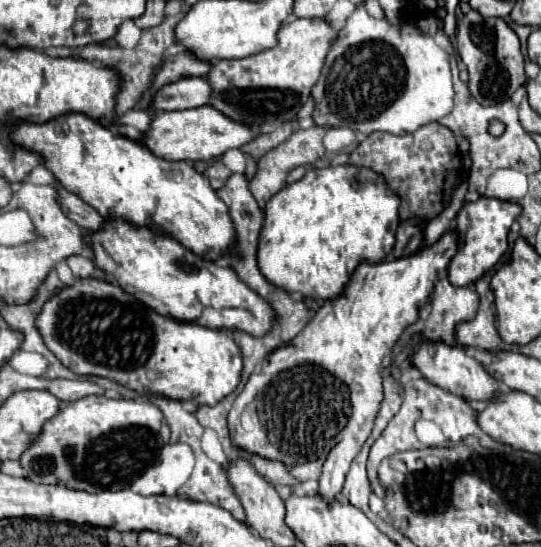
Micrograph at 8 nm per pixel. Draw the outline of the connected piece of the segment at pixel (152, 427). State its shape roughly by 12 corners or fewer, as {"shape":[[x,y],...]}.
{"shape":[[86,396],[20,456],[38,484],[100,492],[158,462],[152,402]]}

